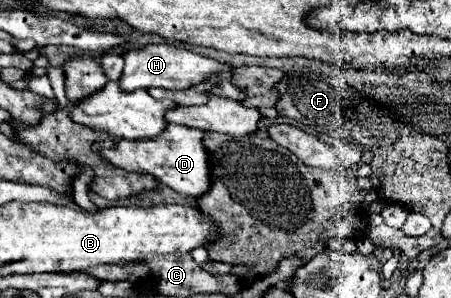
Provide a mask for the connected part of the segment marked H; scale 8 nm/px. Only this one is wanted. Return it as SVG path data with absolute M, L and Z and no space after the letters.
M169 43L159 45L145 45L141 49L129 49L125 57L123 75L119 79L119 87L123 91L135 91L145 87L163 87L163 89L187 89L191 85L201 83L201 79L209 79L209 75L217 71L231 71L233 65L219 63L205 55L187 51L183 47L175 47Z

